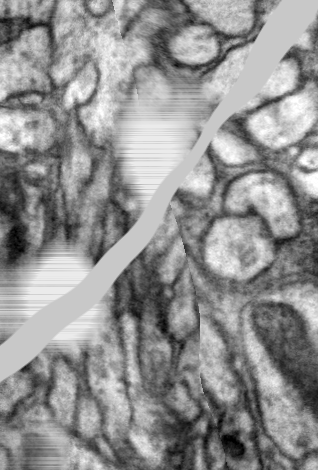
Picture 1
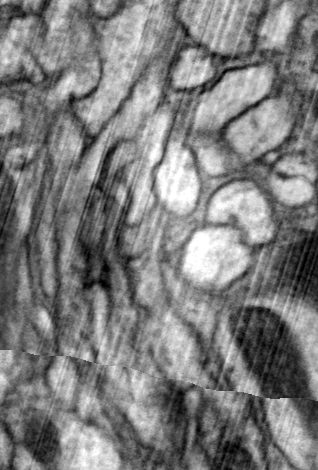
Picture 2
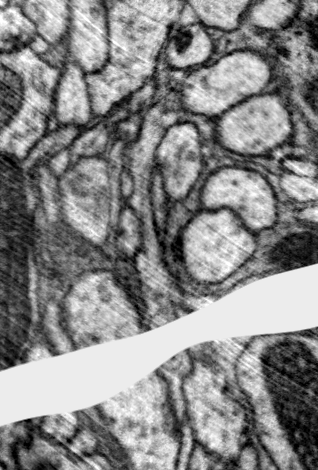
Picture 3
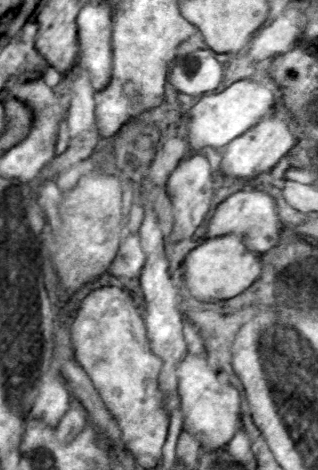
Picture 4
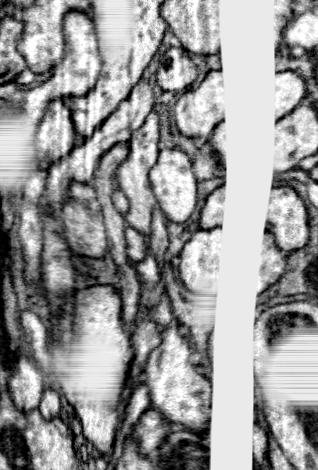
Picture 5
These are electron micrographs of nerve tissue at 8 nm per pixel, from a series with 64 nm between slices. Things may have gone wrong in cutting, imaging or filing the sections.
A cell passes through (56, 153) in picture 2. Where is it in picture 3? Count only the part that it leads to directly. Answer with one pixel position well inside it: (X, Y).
(72, 106)

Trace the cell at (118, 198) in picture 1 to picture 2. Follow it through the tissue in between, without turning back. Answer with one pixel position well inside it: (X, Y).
(121, 194)

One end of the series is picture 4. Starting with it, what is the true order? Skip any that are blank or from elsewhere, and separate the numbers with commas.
4, 3, 5, 2, 1

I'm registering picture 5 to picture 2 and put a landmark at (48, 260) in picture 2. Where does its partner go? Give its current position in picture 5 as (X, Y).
(31, 260)

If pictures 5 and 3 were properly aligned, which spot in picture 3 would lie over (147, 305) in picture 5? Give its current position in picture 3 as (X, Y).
(152, 296)

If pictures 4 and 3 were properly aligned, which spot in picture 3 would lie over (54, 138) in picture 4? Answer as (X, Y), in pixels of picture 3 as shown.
(44, 113)

